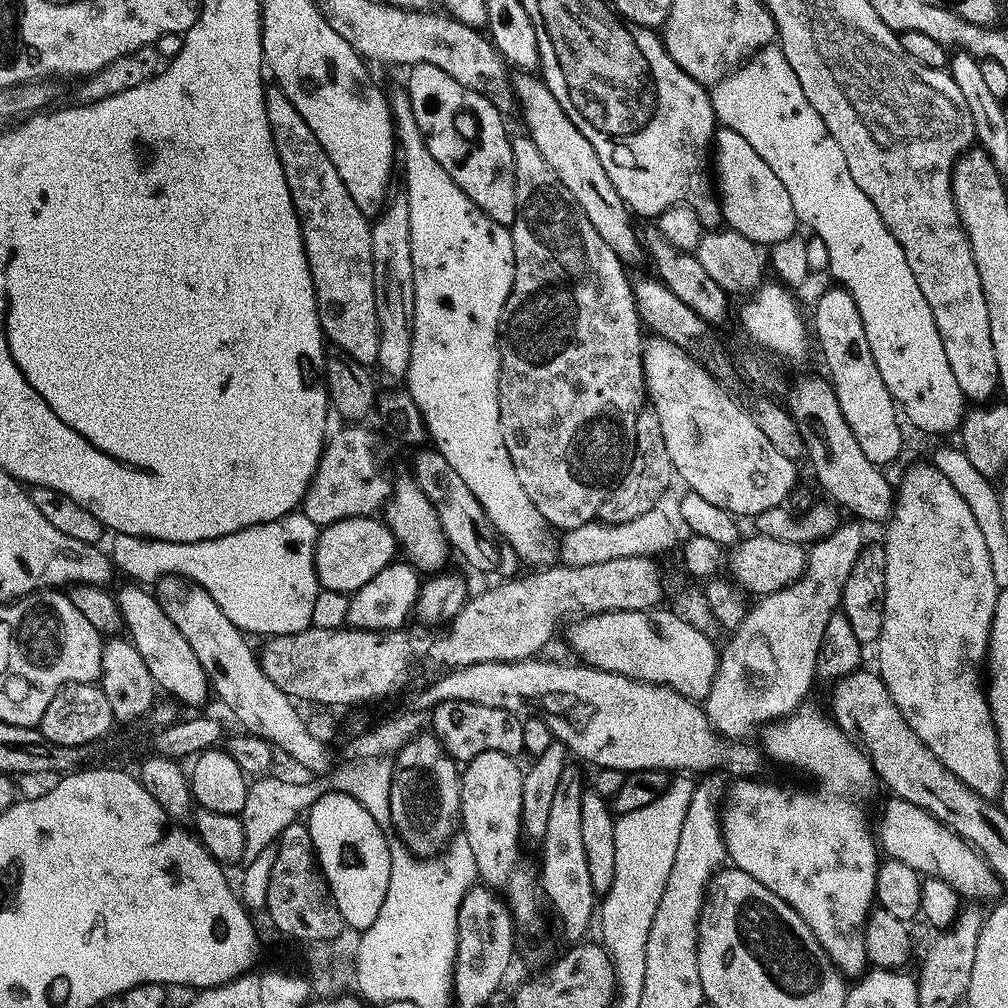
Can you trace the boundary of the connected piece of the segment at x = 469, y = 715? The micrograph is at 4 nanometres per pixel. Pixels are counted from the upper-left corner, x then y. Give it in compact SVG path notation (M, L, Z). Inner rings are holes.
M452 700L437 705L430 712L430 717L431 731L439 738L448 755L457 762L467 762L478 754L487 752L501 752L513 758L524 752L521 717L505 709L478 705L476 702Z

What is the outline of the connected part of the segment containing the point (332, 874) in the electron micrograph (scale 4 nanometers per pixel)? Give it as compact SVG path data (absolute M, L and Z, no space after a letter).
M329 790L314 802L306 813L308 836L314 859L324 874L324 883L332 893L332 901L340 912L340 919L355 930L374 926L386 890L390 886L393 849L388 848L385 829L368 813L366 806L348 792Z

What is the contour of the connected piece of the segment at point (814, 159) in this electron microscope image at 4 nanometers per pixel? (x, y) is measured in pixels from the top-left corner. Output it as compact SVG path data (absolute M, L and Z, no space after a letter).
M771 44L765 48L761 48L756 55L752 56L747 63L736 69L727 79L718 84L712 92L712 108L715 110L717 119L725 125L725 127L734 129L738 134L742 135L748 141L754 150L758 152L758 156L772 168L772 172L782 180L784 188L791 197L796 218L799 223L804 223L824 242L826 252L828 254L828 268L832 271L832 276L837 285L846 289L854 298L854 302L858 306L858 314L862 325L862 339L868 345L868 355L872 363L878 366L878 374L882 374L882 382L886 382L886 390L892 395L892 399L896 401L899 411L902 413L903 419L913 424L916 428L921 428L924 432L952 432L955 433L960 427L960 421L963 420L966 411L966 401L962 390L958 386L958 382L954 378L954 370L950 370L950 362L946 358L946 350L942 346L942 338L936 329L936 323L932 317L930 306L926 302L926 298L919 289L918 282L910 270L910 266L906 262L905 252L900 248L900 244L896 239L888 233L888 227L882 222L882 218L878 214L878 210L874 210L874 206L870 202L870 198L866 198L866 194L862 194L862 190L858 189L857 183L850 175L849 166L846 164L845 154L842 148L838 146L829 130L826 129L825 123L822 122L821 116L810 104L806 94L802 93L802 88L798 85L797 75L791 69L785 55L782 54L777 45Z

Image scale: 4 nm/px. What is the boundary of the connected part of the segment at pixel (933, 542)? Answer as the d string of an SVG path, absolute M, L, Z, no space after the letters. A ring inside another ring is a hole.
M925 462L917 468L912 468L904 477L898 480L898 491L894 496L894 507L892 515L887 521L888 537L884 540L884 552L882 560L884 567L884 598L882 601L884 624L881 627L880 639L874 644L876 649L876 660L880 663L878 675L880 681L886 686L890 698L898 706L902 718L918 734L920 739L929 750L972 792L985 798L999 797L1002 786L1006 783L1004 768L1006 762L1000 753L1000 743L996 737L996 727L992 721L992 711L988 705L985 685L982 683L982 669L986 664L988 654L988 636L992 632L992 619L996 616L996 599L1000 593L1000 587L994 582L994 570L990 566L990 552L986 550L986 540L982 538L982 530L978 530L978 522L974 522L974 514L970 514L970 508L958 490L950 486L950 482L931 463Z

